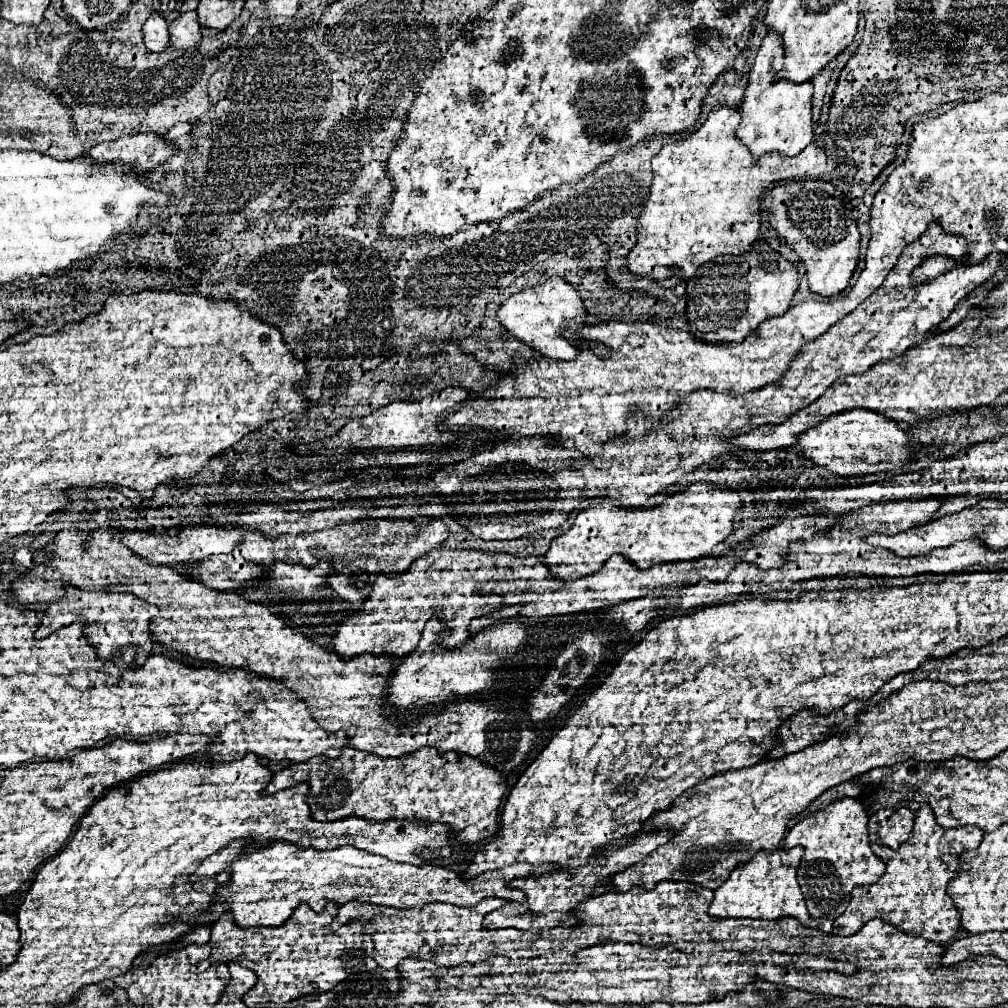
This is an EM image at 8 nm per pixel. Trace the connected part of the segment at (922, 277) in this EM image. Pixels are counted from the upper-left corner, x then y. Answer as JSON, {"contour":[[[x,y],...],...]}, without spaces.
{"contour":[[[925,257],[921,261],[921,265],[915,267],[915,271],[911,273],[911,279],[915,283],[923,283],[923,281],[931,281],[943,273],[947,273],[949,269],[953,269],[955,265],[959,265],[959,261],[949,259],[949,257]]]}

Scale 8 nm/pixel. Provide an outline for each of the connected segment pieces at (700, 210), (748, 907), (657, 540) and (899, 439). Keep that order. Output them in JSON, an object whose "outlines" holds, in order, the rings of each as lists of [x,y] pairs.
{"outlines":[[[[715,105],[707,121],[689,137],[671,141],[661,147],[653,157],[653,181],[649,187],[649,199],[637,221],[637,243],[625,257],[627,269],[635,277],[651,277],[663,289],[673,289],[675,285],[691,279],[699,265],[715,259],[717,255],[733,253],[739,255],[749,251],[759,233],[759,197],[763,189],[785,179],[811,179],[835,169],[835,161],[823,153],[815,143],[807,145],[797,157],[783,157],[779,153],[765,155],[759,163],[751,161],[751,153],[745,145],[735,139],[735,129],[741,115],[735,107]]],[[[803,847],[759,851],[745,865],[737,865],[729,879],[715,889],[715,899],[709,907],[711,917],[751,917],[751,919],[779,919],[797,917],[801,923],[809,919],[803,893],[797,883],[797,867],[803,857]]],[[[695,483],[651,509],[589,507],[579,511],[571,529],[553,539],[543,563],[563,581],[595,573],[613,553],[625,555],[639,569],[655,563],[691,561],[713,553],[717,543],[733,533],[733,519],[743,509],[739,491],[715,483]]],[[[851,409],[825,419],[817,427],[799,435],[799,453],[825,471],[841,477],[891,471],[907,463],[911,457],[903,425],[881,413],[871,413],[871,409]]]]}

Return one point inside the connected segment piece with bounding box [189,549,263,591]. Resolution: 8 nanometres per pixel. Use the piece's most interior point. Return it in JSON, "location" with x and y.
{"location":[224,572]}

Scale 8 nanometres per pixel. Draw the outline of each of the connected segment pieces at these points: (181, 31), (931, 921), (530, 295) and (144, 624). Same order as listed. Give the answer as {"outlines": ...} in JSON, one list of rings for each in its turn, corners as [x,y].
{"outlines":[[[[195,11],[183,13],[179,19],[175,19],[169,25],[169,35],[171,35],[171,45],[177,49],[197,47],[201,43],[203,31],[201,31],[201,25],[197,23]]],[[[915,803],[915,825],[911,825],[911,837],[907,837],[907,845],[899,845],[899,849],[881,857],[887,869],[875,885],[855,887],[851,891],[849,907],[833,923],[835,931],[839,935],[853,935],[867,921],[881,917],[885,923],[891,923],[895,929],[911,937],[925,937],[939,945],[947,943],[957,933],[961,921],[945,889],[953,871],[957,869],[959,855],[963,851],[977,849],[981,837],[983,831],[975,825],[967,825],[965,833],[959,833],[957,829],[943,829],[935,821],[935,813],[931,813],[927,803]]],[[[551,277],[541,285],[535,285],[535,287],[517,293],[517,295],[511,295],[497,311],[497,321],[511,335],[525,341],[529,347],[533,347],[535,351],[539,351],[541,355],[545,355],[549,359],[567,359],[567,361],[575,359],[579,355],[581,347],[589,347],[597,355],[609,357],[611,349],[607,349],[605,345],[595,345],[591,341],[579,341],[579,345],[575,345],[563,337],[563,331],[567,331],[567,329],[579,331],[581,327],[585,327],[587,325],[585,317],[587,317],[587,311],[583,307],[579,293],[559,277]]],[[[75,591],[71,597],[65,595],[65,599],[55,601],[47,607],[43,621],[37,629],[37,637],[47,637],[51,631],[57,631],[63,625],[69,625],[71,621],[85,621],[87,629],[85,635],[91,645],[111,645],[111,655],[127,645],[137,645],[137,657],[135,665],[143,665],[147,655],[151,653],[151,617],[157,613],[155,607],[145,603],[143,599],[135,597],[127,591]]]]}

